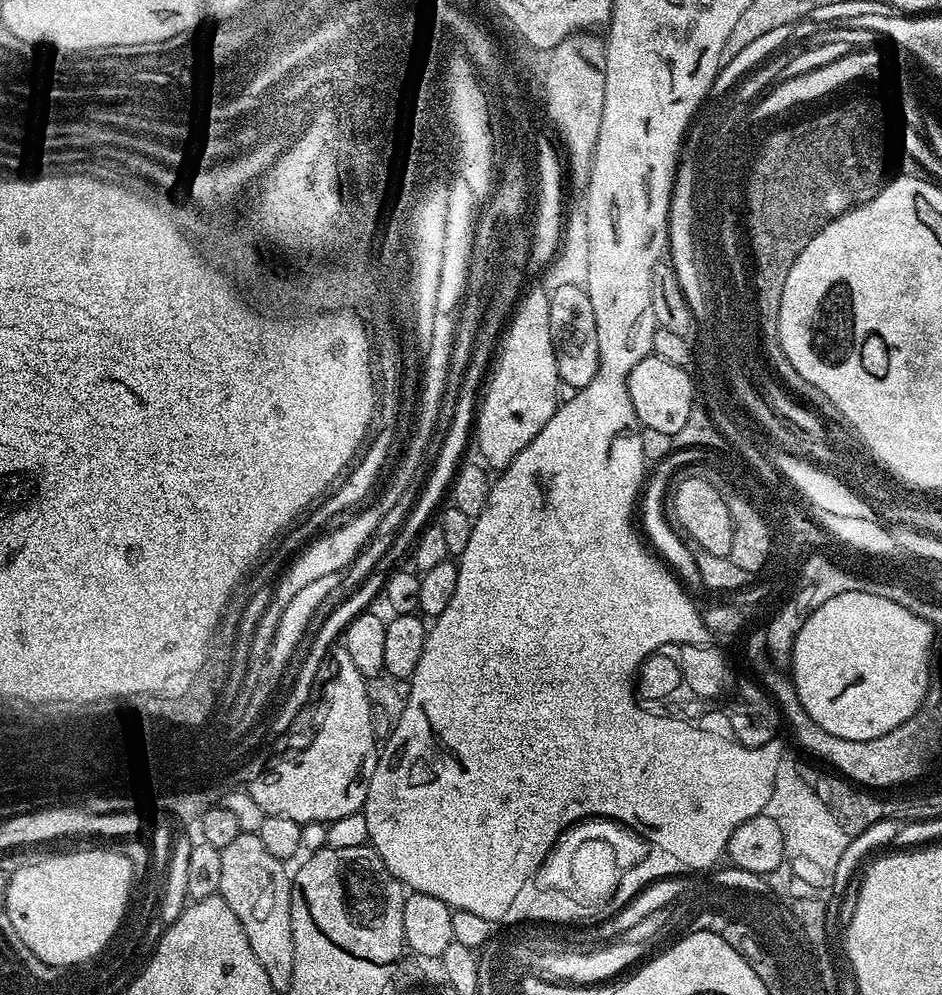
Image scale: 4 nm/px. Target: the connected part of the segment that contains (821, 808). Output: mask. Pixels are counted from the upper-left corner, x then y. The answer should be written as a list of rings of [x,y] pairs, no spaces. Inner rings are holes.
[[[782,760],[778,762],[778,772],[775,774],[774,790],[763,810],[763,815],[774,818],[785,830],[788,837],[787,849],[791,859],[810,858],[822,870],[824,880],[830,884],[838,861],[846,850],[850,837],[839,824],[830,809],[820,801],[813,787],[800,776],[800,766],[797,761]]]

